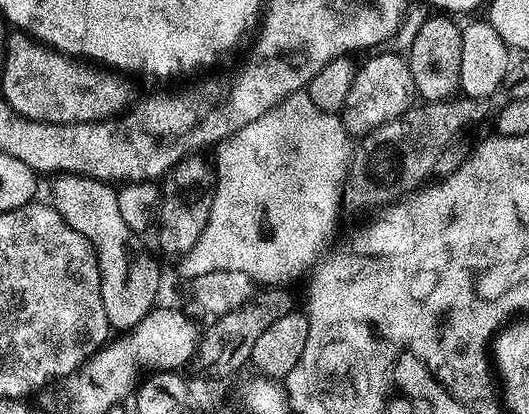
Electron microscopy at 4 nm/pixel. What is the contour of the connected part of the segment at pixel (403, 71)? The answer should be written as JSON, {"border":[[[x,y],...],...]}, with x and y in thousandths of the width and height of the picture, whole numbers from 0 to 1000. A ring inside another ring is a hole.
{"border":[[[713,126],[690,152],[673,162],[664,203],[664,222],[656,222],[652,258],[641,278],[645,302],[664,329],[688,329],[747,290],[762,271],[769,271],[783,254],[788,215],[784,193],[777,193],[771,147],[756,128]]]}

